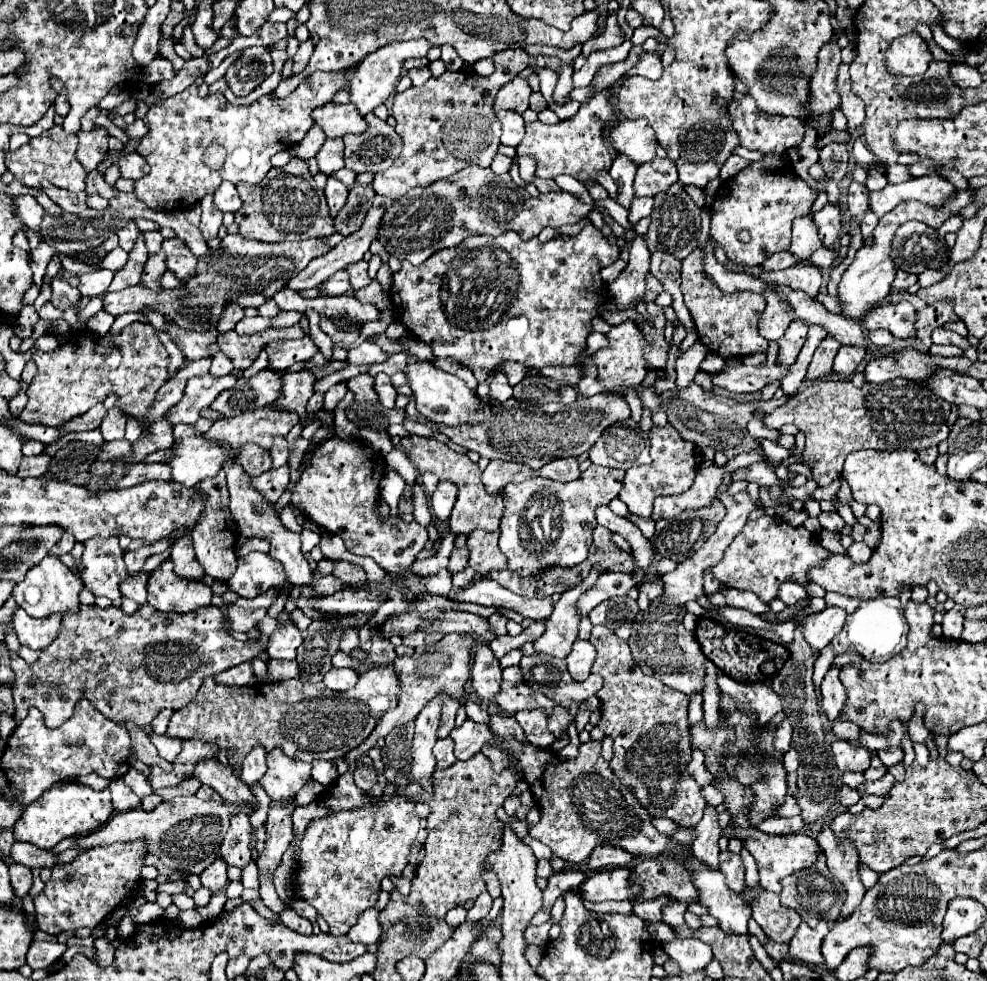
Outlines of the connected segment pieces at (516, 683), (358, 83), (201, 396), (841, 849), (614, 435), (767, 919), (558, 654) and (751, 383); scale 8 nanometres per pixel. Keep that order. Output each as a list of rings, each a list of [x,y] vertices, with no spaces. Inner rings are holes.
[[[511,666],[503,670],[503,682],[501,692],[497,694],[497,704],[503,710],[503,714],[515,716],[519,710],[531,710],[539,708],[545,712],[545,716],[551,716],[551,710],[557,706],[557,702],[551,702],[545,694],[533,692],[525,682],[519,666]]]
[[[424,38],[409,40],[403,42],[393,42],[387,44],[383,48],[379,48],[377,52],[373,52],[371,56],[367,56],[355,70],[351,84],[349,84],[349,102],[359,110],[359,114],[369,114],[373,108],[381,106],[387,102],[387,98],[395,92],[395,84],[393,82],[393,74],[401,74],[403,72],[403,64],[409,58],[423,58],[427,54],[427,50],[431,48],[431,44]]]
[[[227,374],[223,378],[213,378],[213,376],[195,376],[187,380],[185,396],[181,398],[179,404],[175,404],[169,410],[169,420],[173,426],[177,424],[195,424],[199,420],[199,412],[207,408],[223,390],[235,386],[237,378]]]
[[[829,828],[821,830],[817,842],[827,856],[827,866],[831,870],[831,874],[835,878],[839,878],[839,882],[843,882],[845,892],[847,892],[843,910],[837,918],[837,922],[839,922],[839,920],[847,918],[847,914],[851,914],[851,910],[855,910],[855,906],[859,906],[859,902],[863,900],[863,894],[865,894],[865,888],[857,874],[857,854],[855,854],[855,848],[851,846],[851,842],[847,842],[847,840],[837,842],[837,838],[833,836],[833,832]]]
[[[625,424],[609,426],[597,444],[589,450],[589,460],[607,468],[627,470],[635,464],[649,464],[649,434],[633,424],[633,428]]]
[[[751,888],[747,890],[755,896],[753,918],[761,930],[775,942],[789,942],[801,924],[799,914],[795,914],[795,910],[787,910],[787,906],[783,906],[779,902],[779,896],[773,892],[763,890],[757,894]]]
[[[591,570],[591,574],[581,584],[577,584],[575,588],[561,594],[559,602],[553,606],[551,618],[547,620],[545,634],[533,642],[535,652],[549,654],[555,658],[567,658],[573,642],[577,640],[577,628],[579,628],[579,620],[581,620],[581,616],[577,614],[575,602],[585,590],[589,590],[593,586],[593,582],[595,582],[595,578],[599,578],[599,574],[601,574],[599,570]]]
[[[777,364],[773,366],[765,366],[765,368],[755,368],[755,366],[723,366],[721,372],[713,374],[711,382],[717,388],[723,388],[727,392],[733,394],[745,394],[745,392],[761,392],[769,382],[783,378],[789,372],[789,368],[777,368]]]

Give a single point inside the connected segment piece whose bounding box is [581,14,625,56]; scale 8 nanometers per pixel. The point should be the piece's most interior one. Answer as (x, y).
(612, 36)

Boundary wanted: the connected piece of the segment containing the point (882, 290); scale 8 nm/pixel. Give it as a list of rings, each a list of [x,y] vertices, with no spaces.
[[[959,190],[959,194],[955,198],[951,198],[951,202],[943,208],[931,208],[931,206],[923,206],[921,202],[901,202],[893,212],[885,214],[875,232],[873,232],[873,240],[875,244],[873,246],[863,246],[855,260],[851,262],[851,266],[845,270],[841,282],[839,282],[839,288],[837,288],[837,302],[841,306],[841,314],[849,320],[855,320],[859,322],[861,318],[865,318],[865,314],[873,308],[877,308],[885,296],[889,294],[891,290],[891,282],[895,278],[895,264],[889,256],[889,250],[891,250],[891,240],[895,236],[895,230],[907,222],[907,220],[917,220],[917,222],[925,222],[929,224],[931,228],[939,228],[947,218],[951,218],[953,214],[957,214],[961,208],[965,208],[967,204],[971,204],[971,190]]]

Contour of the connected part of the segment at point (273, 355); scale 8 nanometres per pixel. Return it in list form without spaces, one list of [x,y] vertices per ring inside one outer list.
[[[303,336],[299,340],[279,340],[279,342],[271,342],[267,348],[267,358],[269,358],[269,366],[275,372],[281,372],[285,368],[289,368],[295,362],[303,362],[309,360],[313,354],[317,354],[317,346],[313,344],[313,340],[309,336]]]

